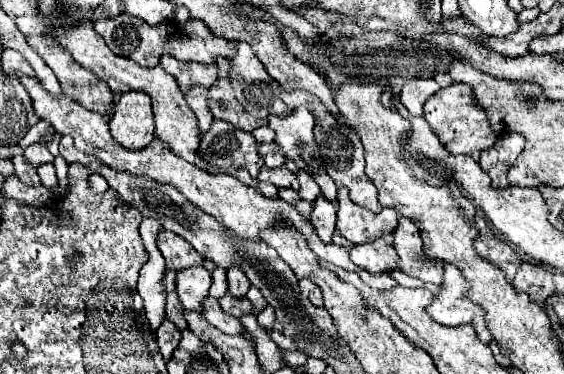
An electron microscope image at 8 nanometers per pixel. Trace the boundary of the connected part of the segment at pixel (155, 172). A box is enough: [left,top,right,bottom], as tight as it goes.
[19,77,397,291]

